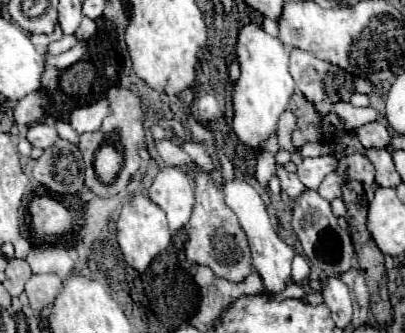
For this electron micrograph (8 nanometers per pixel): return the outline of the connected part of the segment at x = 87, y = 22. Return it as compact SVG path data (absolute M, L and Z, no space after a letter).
M84 16L75 36L79 41L86 41L97 31L97 28L98 25L95 20Z

